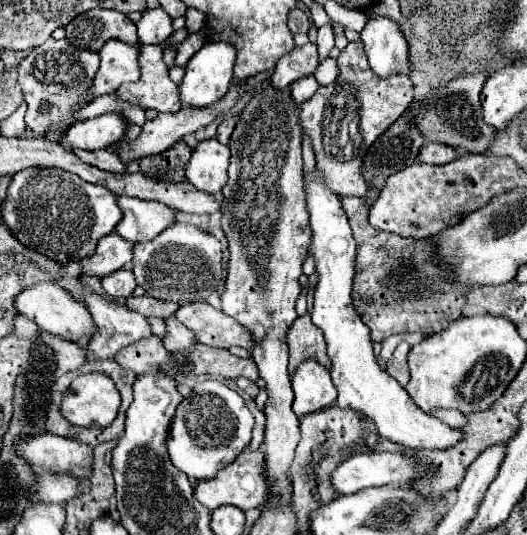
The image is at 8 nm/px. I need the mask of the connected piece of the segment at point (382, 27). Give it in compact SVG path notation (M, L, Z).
M370 16L364 30L360 32L360 38L364 44L368 64L378 76L392 76L398 72L408 74L408 44L396 22L386 16Z

